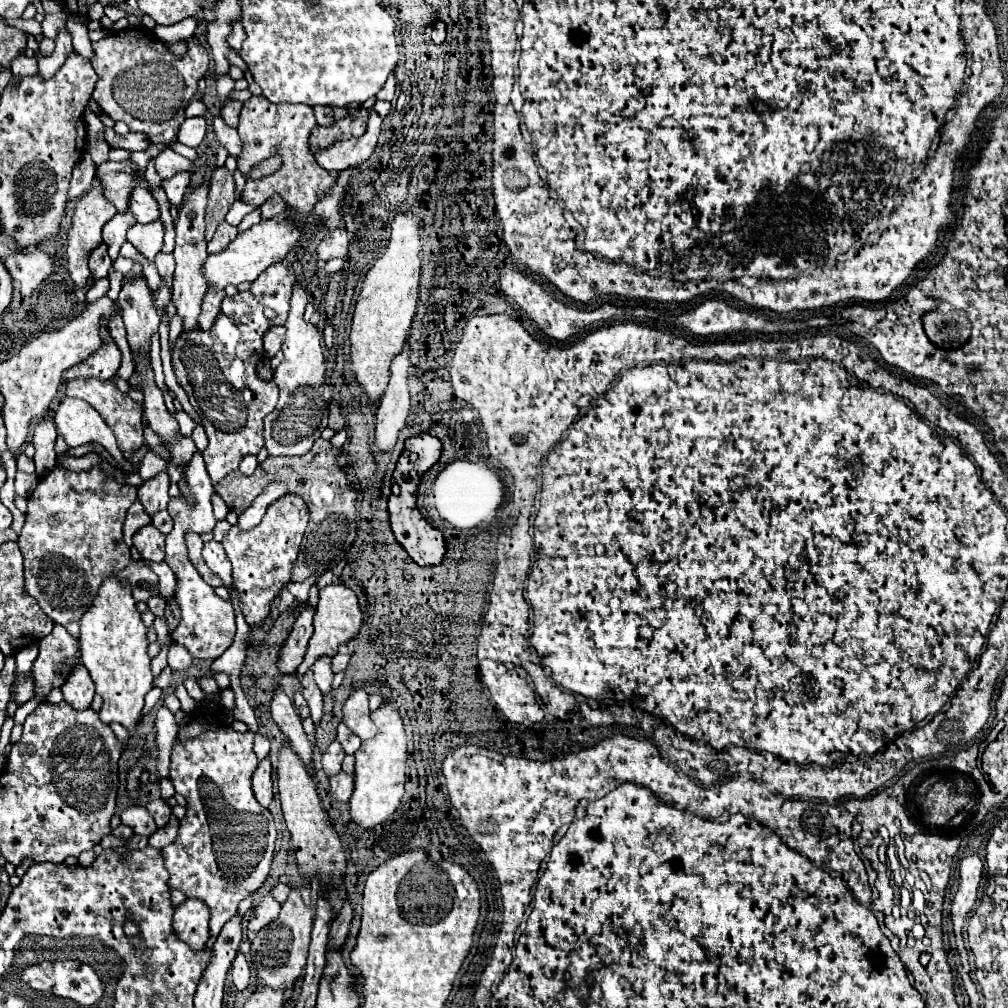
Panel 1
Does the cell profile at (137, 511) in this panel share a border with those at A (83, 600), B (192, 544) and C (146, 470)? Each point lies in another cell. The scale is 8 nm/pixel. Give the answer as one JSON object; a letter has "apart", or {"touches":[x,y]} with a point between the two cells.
{"A":{"touches":[123,525]},"B":"apart","C":"apart"}

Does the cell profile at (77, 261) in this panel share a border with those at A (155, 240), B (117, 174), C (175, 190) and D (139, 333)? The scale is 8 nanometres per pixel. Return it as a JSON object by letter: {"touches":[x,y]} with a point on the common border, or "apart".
{"A":"apart","B":{"touches":[107,196]},"C":"apart","D":"apart"}

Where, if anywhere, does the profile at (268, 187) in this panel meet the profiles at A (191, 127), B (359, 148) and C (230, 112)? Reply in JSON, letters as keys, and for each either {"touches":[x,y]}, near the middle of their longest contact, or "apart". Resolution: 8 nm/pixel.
{"A":"apart","B":{"touches":[323,167]},"C":{"touches":[239,114]}}

